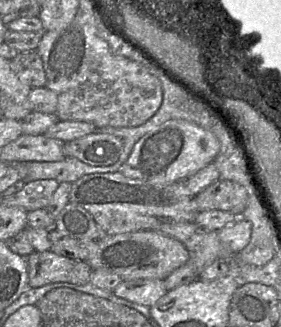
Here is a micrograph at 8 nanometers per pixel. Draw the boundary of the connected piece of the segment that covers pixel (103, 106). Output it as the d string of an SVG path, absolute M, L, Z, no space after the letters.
M75 16L62 28L43 31L37 52L46 74L45 87L52 90L58 99L55 111L58 121L84 121L96 128L134 127L148 121L162 103L162 84L158 77L142 65L113 54L107 42L81 16Z

